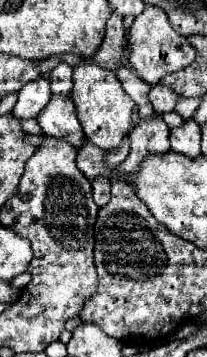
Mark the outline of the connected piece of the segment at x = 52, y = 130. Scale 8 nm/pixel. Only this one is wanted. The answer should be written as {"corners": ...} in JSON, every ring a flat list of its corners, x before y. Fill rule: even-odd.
{"corners":[[52,95,48,105,36,117,44,135,62,139,74,147,80,147,84,141,84,133,80,129,74,103,70,97]]}

